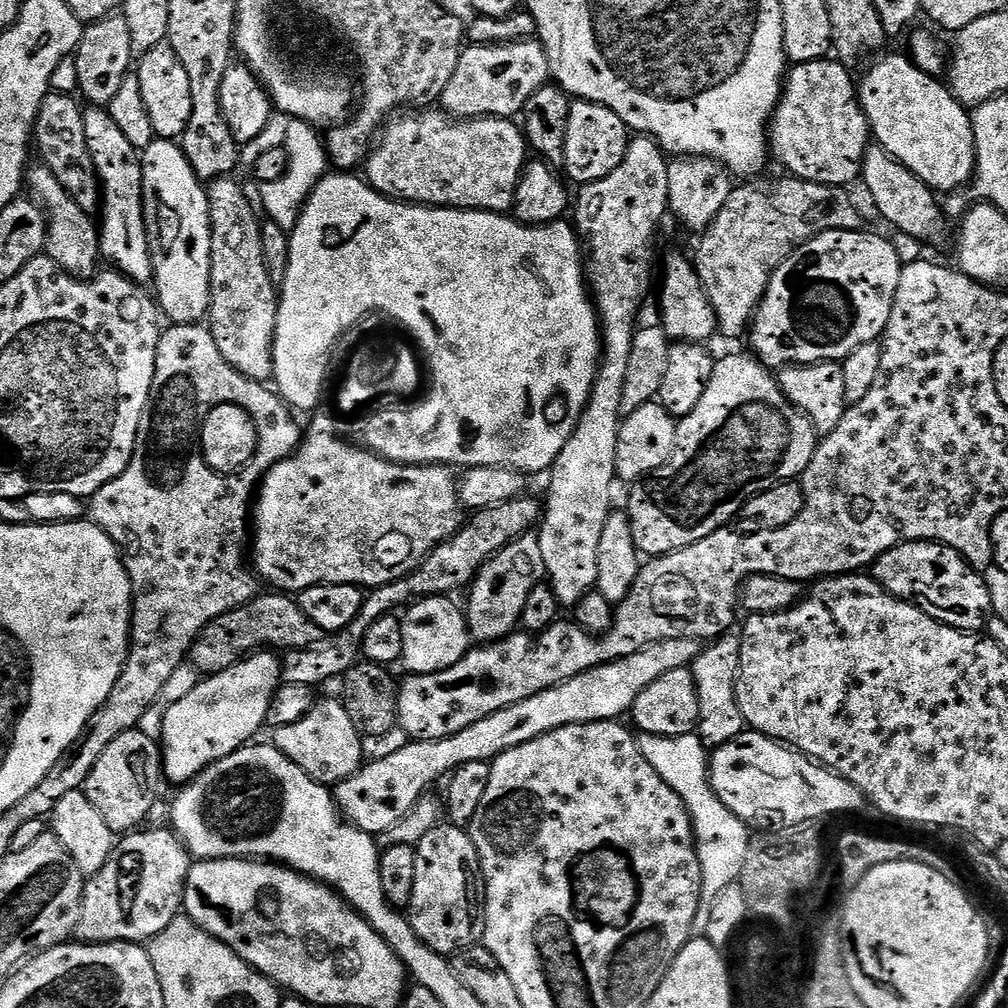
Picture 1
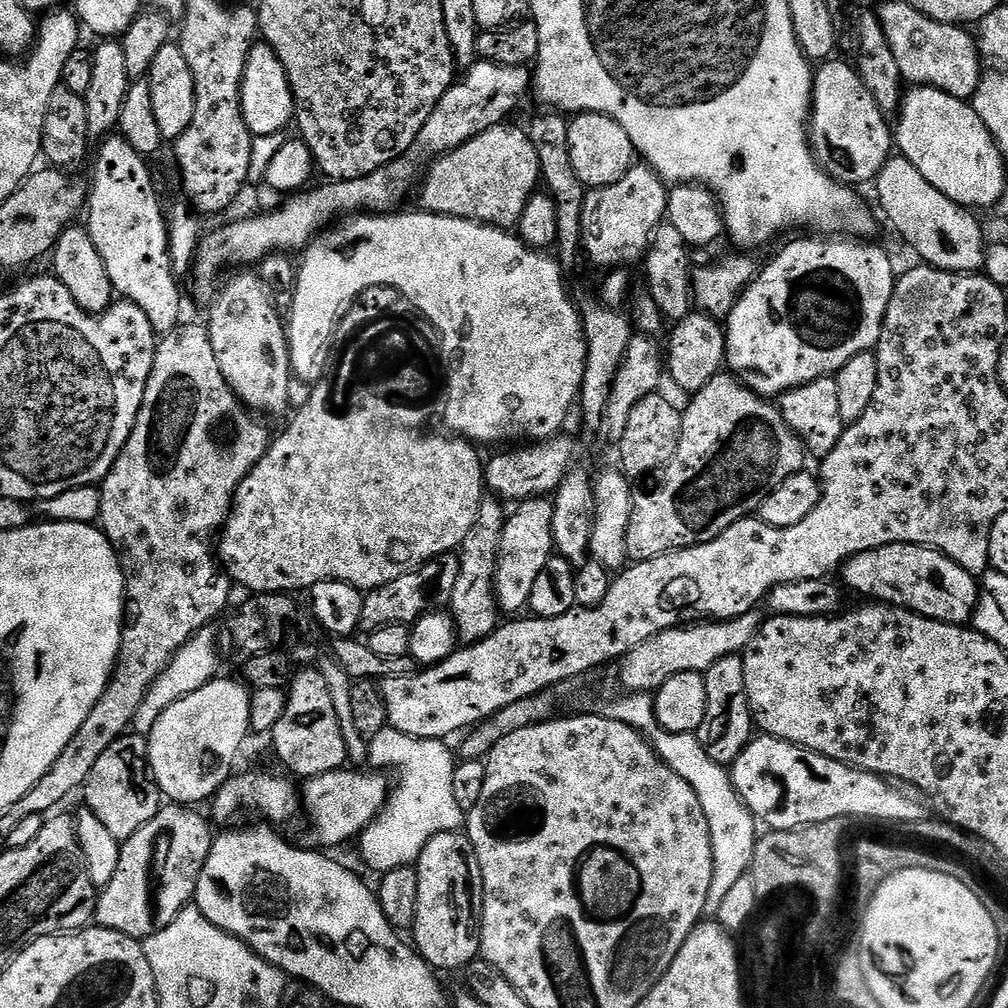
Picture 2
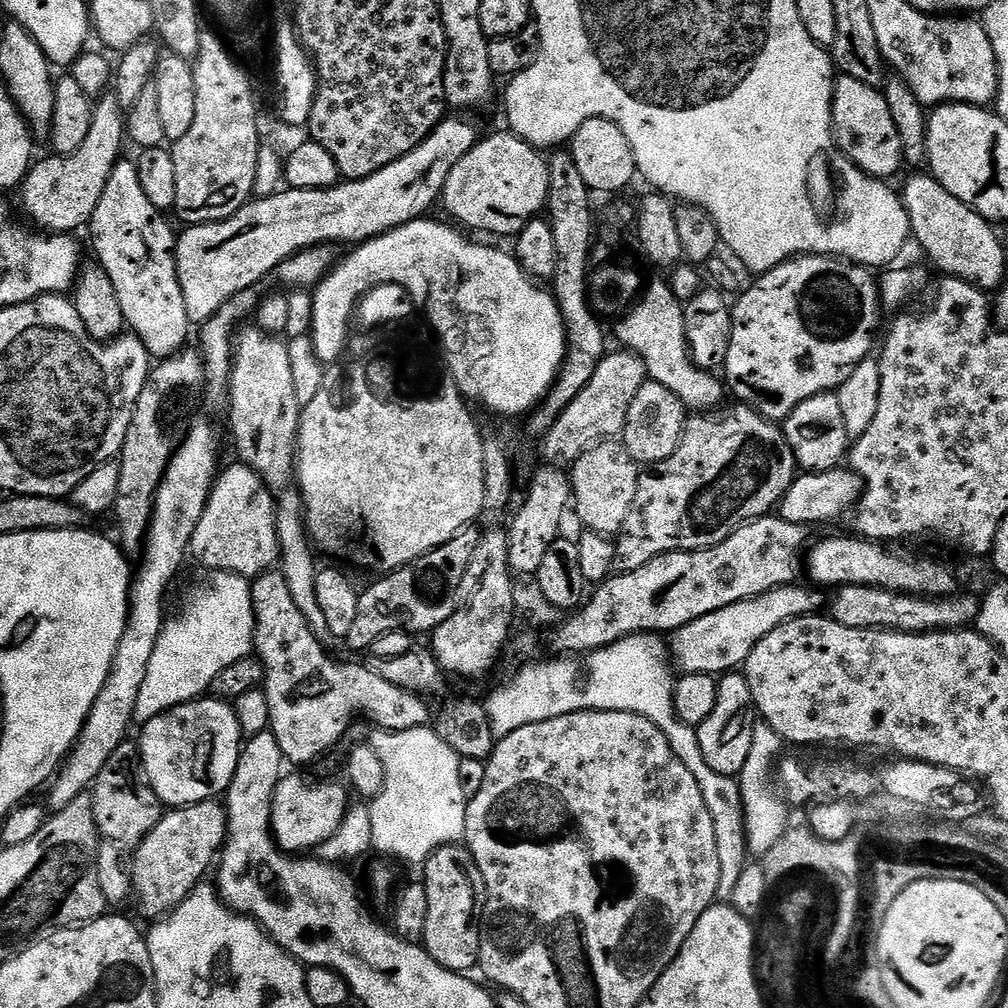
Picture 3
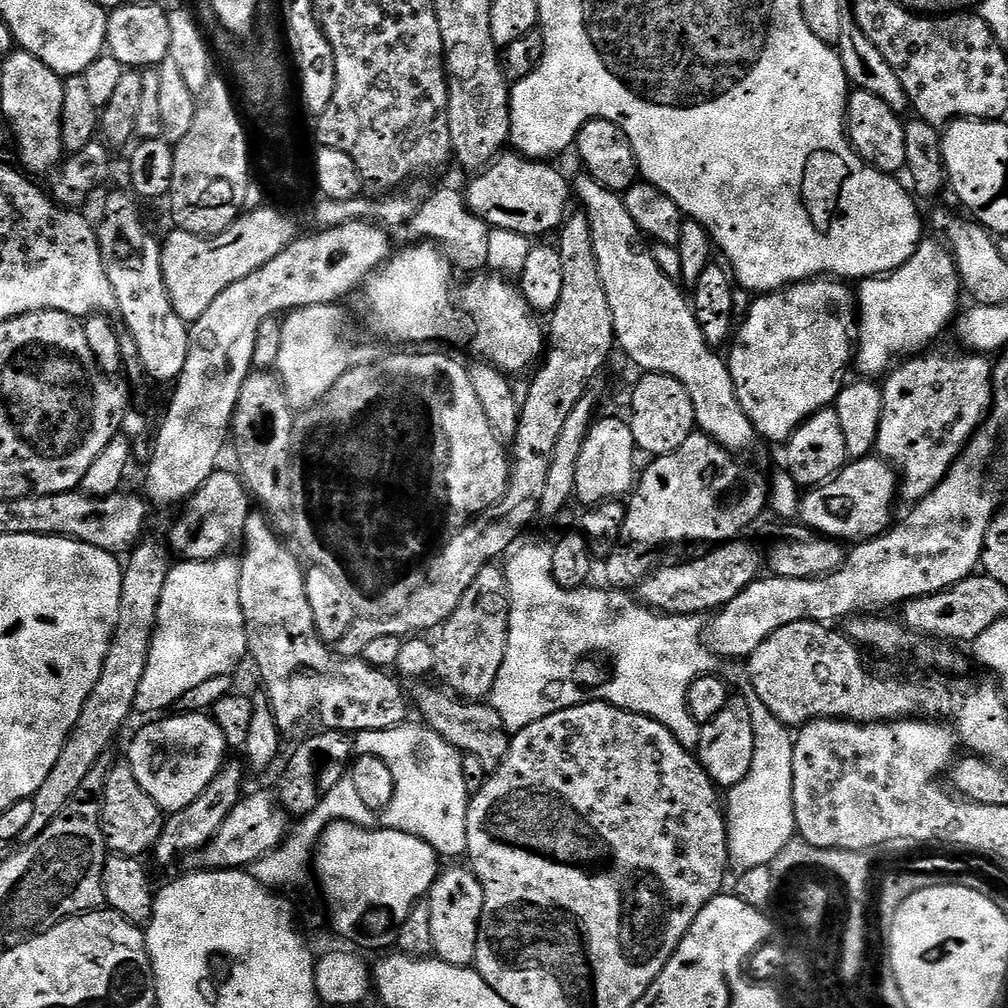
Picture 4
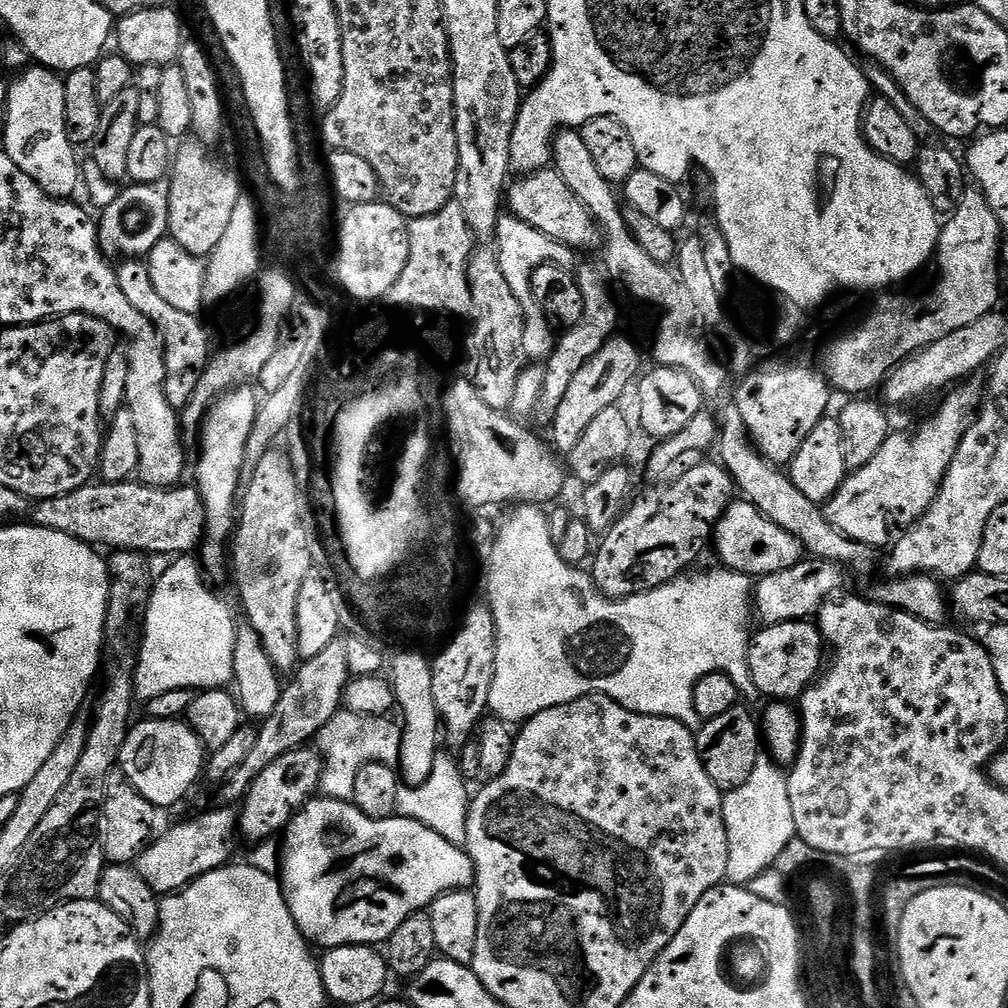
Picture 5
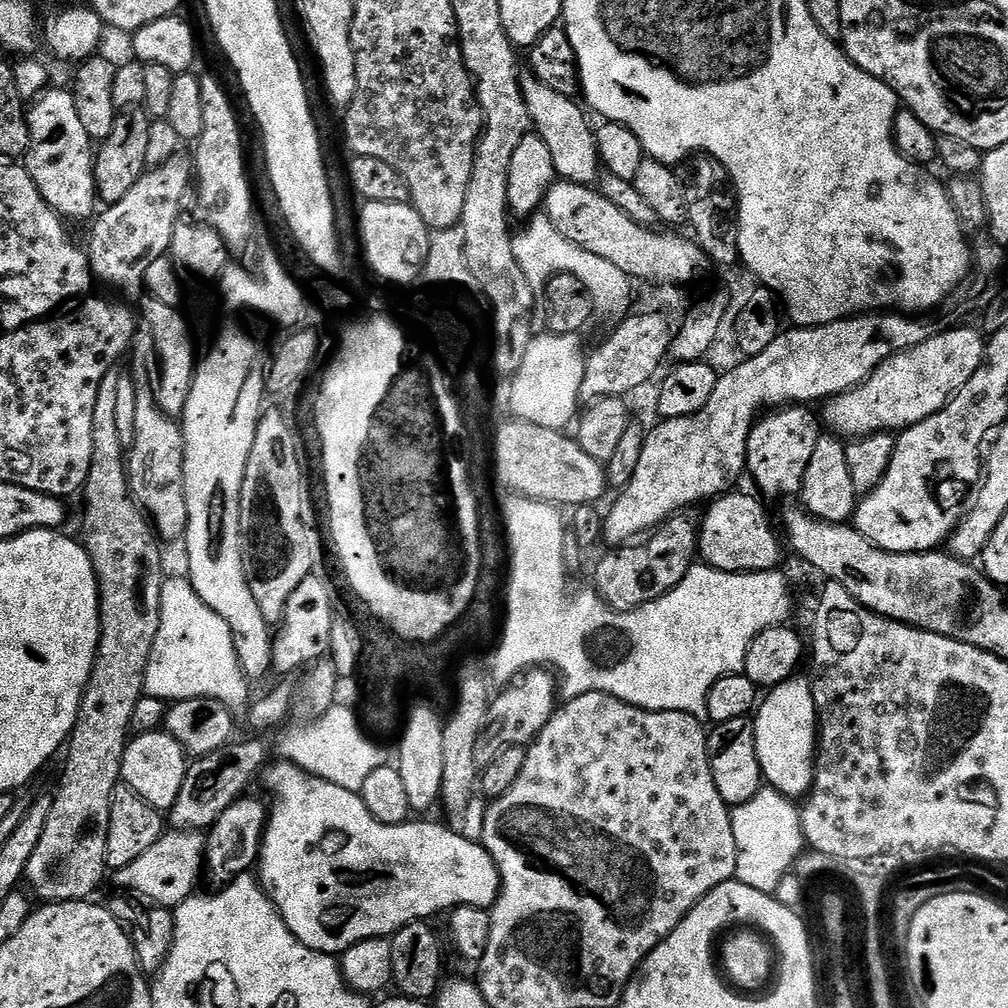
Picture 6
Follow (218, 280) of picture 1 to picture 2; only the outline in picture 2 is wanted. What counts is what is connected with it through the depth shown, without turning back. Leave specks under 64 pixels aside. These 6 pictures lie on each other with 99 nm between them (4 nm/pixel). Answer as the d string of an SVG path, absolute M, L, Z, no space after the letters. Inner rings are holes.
M252 270L240 271L244 272L229 275L229 280L219 285L211 301L212 309L206 319L210 346L214 346L214 358L218 358L222 378L226 378L244 407L256 414L273 412L280 416L292 400L294 381L286 320L272 301L263 278Z

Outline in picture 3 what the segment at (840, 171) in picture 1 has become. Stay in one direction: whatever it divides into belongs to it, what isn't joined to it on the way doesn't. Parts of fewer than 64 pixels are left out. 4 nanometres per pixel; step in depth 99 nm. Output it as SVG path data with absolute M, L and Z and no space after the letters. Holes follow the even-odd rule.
M837 75L832 90L832 134L837 148L867 176L888 182L891 176L899 174L900 167L905 167L902 138L898 138L898 126L894 126L894 118L879 87L872 88L857 78Z

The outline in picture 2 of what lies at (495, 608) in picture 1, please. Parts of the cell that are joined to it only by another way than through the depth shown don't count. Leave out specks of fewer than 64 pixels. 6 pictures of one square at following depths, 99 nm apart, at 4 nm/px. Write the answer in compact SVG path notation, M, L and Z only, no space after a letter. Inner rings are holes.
M535 496L532 500L522 500L515 505L516 513L509 515L504 521L500 553L496 563L496 601L500 603L501 613L520 614L528 608L530 590L534 590L534 581L542 574L542 566L554 554L552 531L554 530L554 506L552 500L543 496Z

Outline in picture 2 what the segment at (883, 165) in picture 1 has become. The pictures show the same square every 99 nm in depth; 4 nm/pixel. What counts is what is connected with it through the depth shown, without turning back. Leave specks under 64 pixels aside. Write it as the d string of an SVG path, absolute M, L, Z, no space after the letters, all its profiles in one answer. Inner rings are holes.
M896 154L876 175L876 196L896 232L921 256L925 265L947 272L975 272L984 268L986 239L973 213L942 194L907 160Z

